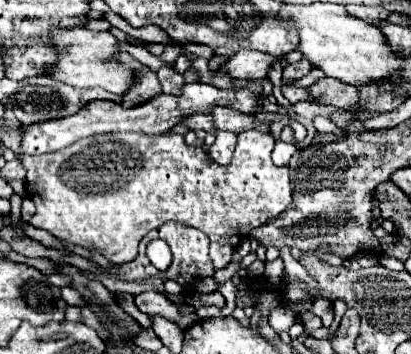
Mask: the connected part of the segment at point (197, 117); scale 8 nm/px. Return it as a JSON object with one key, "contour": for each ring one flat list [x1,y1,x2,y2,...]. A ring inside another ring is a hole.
{"contour":[[193,114,193,116,187,116,187,118,183,118,181,124,189,126,191,130,205,130,209,134,215,134,217,132,211,114]]}

